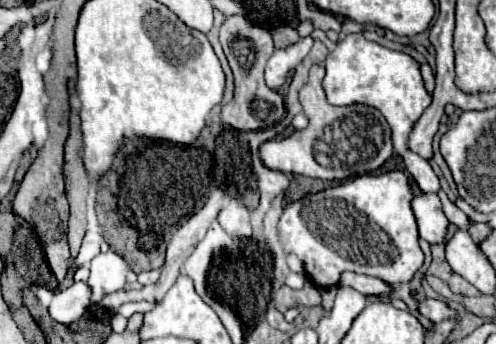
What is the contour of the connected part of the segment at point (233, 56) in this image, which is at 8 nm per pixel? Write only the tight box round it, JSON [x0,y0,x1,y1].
[221,16,285,130]

